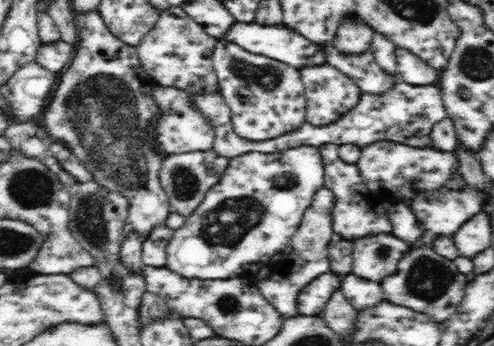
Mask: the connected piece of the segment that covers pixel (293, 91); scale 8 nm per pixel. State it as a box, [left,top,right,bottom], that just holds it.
[212,41,306,141]

